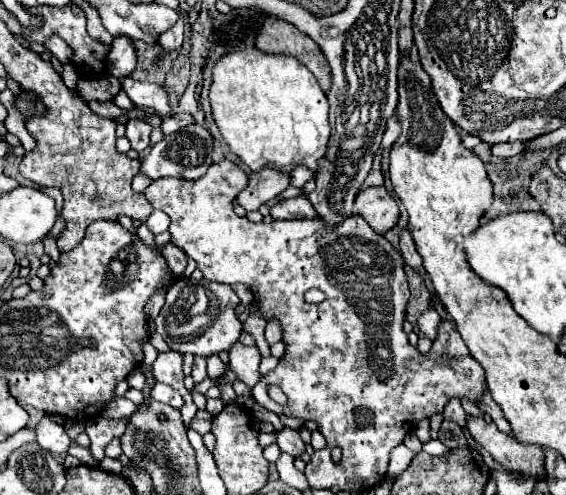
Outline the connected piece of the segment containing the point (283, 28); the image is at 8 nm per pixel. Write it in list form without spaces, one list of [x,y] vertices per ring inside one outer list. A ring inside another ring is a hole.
[[[267,16],[255,46],[267,54],[289,54],[297,58],[303,66],[307,66],[313,72],[313,76],[319,80],[321,90],[325,94],[329,92],[331,88],[329,62],[325,60],[321,48],[317,48],[317,44],[305,32],[299,32],[293,24],[277,16],[275,18]]]

